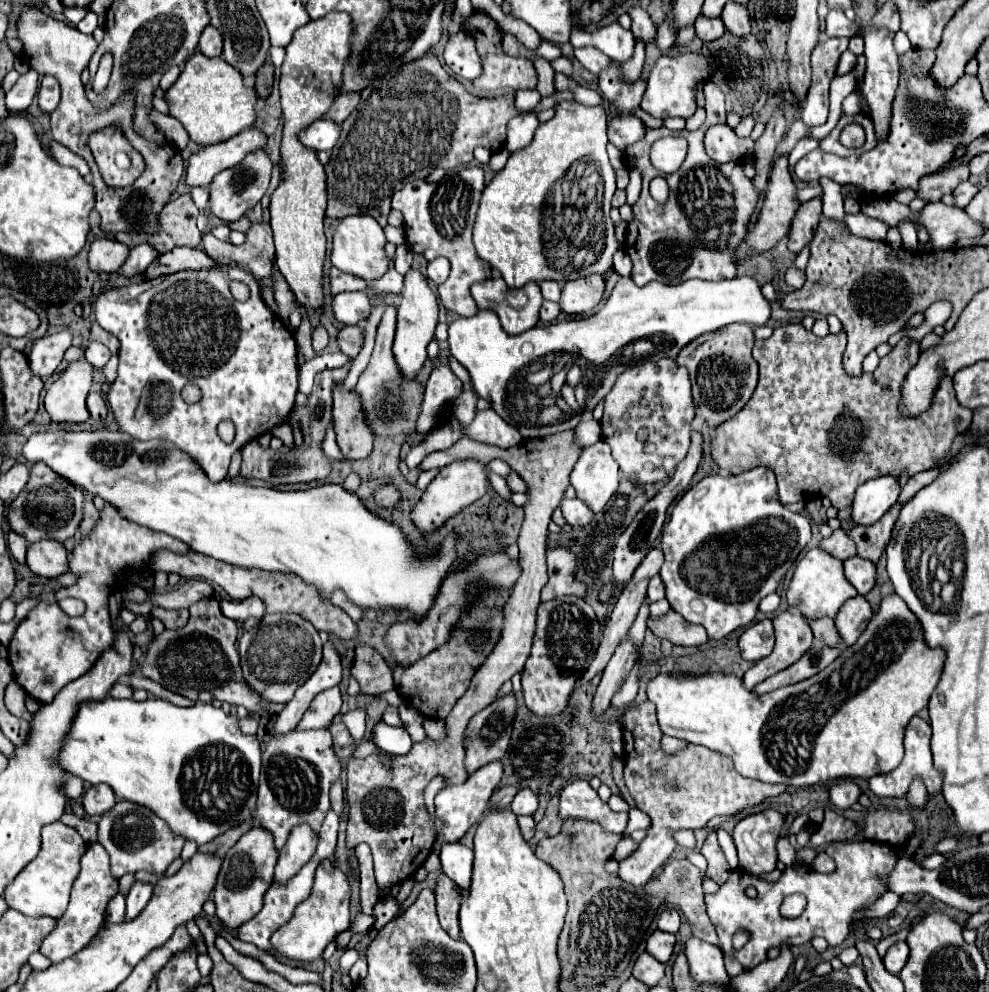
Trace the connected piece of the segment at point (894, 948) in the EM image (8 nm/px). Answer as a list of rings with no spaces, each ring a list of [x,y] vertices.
[[[898,941],[898,943],[894,943],[894,945],[890,945],[890,949],[886,951],[886,955],[884,955],[884,967],[890,971],[890,973],[894,973],[894,975],[898,975],[900,973],[900,969],[906,965],[908,959],[908,945],[906,945],[906,941]]]

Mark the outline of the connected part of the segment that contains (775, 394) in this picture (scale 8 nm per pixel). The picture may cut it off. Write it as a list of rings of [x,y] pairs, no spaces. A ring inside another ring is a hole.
[[[800,323],[798,325],[782,325],[778,329],[774,329],[772,337],[766,339],[766,341],[756,341],[754,345],[754,357],[758,361],[758,367],[760,367],[760,379],[758,379],[758,387],[756,387],[756,393],[752,393],[752,401],[748,401],[748,405],[744,405],[744,409],[740,409],[740,413],[736,413],[736,417],[732,417],[732,421],[724,421],[722,425],[716,427],[714,431],[714,437],[712,437],[712,459],[718,463],[718,467],[722,469],[728,469],[732,475],[738,475],[738,473],[744,473],[756,465],[764,465],[768,469],[774,471],[776,475],[776,481],[778,481],[778,493],[780,493],[780,501],[784,505],[790,505],[790,503],[798,503],[798,501],[806,501],[808,495],[818,495],[818,497],[828,497],[832,501],[832,505],[836,509],[842,509],[846,507],[848,503],[852,503],[854,499],[854,491],[860,483],[868,481],[868,479],[874,479],[874,477],[880,477],[880,475],[896,475],[896,477],[902,477],[902,475],[908,475],[912,477],[914,473],[918,471],[926,471],[934,465],[938,465],[950,451],[952,447],[952,441],[958,433],[964,433],[970,423],[972,423],[972,411],[962,407],[960,403],[956,403],[956,395],[954,395],[954,389],[952,389],[952,379],[950,377],[944,377],[936,395],[934,395],[934,401],[932,401],[932,407],[922,415],[922,417],[916,417],[916,419],[904,419],[898,415],[898,399],[900,399],[900,385],[906,377],[906,373],[916,365],[918,357],[920,357],[920,349],[918,349],[918,343],[912,341],[910,337],[902,337],[900,343],[892,349],[890,355],[886,355],[884,359],[880,359],[880,365],[874,373],[862,373],[860,377],[852,377],[844,371],[842,367],[842,353],[846,349],[846,333],[840,331],[836,335],[826,335],[826,337],[816,337],[814,333],[806,331]]]

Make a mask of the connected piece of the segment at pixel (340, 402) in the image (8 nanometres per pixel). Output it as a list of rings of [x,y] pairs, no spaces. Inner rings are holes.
[[[342,383],[334,387],[334,433],[336,433],[336,443],[346,459],[354,461],[370,455],[374,437],[372,429],[368,429],[368,423],[364,423],[364,409],[360,409],[360,397],[356,397],[354,391],[346,391]]]

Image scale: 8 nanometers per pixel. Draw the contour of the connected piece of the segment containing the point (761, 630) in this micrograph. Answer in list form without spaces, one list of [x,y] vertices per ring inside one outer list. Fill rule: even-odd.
[[[764,619],[764,621],[758,621],[758,623],[750,625],[740,635],[738,647],[740,647],[740,655],[750,663],[756,663],[756,661],[768,657],[772,653],[772,647],[774,647],[772,621]]]

